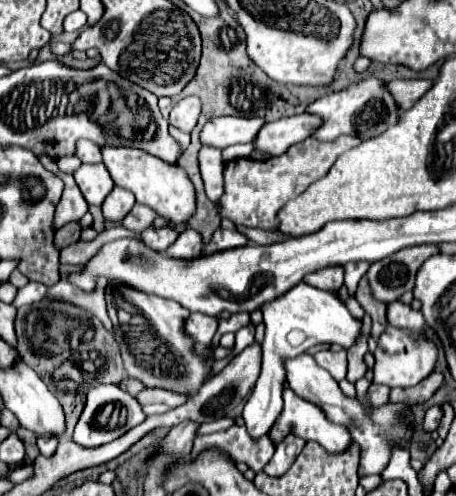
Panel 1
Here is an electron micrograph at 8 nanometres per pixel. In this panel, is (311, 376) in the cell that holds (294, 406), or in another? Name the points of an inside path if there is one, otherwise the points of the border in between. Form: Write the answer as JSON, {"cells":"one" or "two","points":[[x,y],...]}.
{"cells":"two","points":[[286,386],[289,386],[305,401],[309,401],[309,403],[319,407],[332,424],[342,425],[351,434],[353,443]]}

